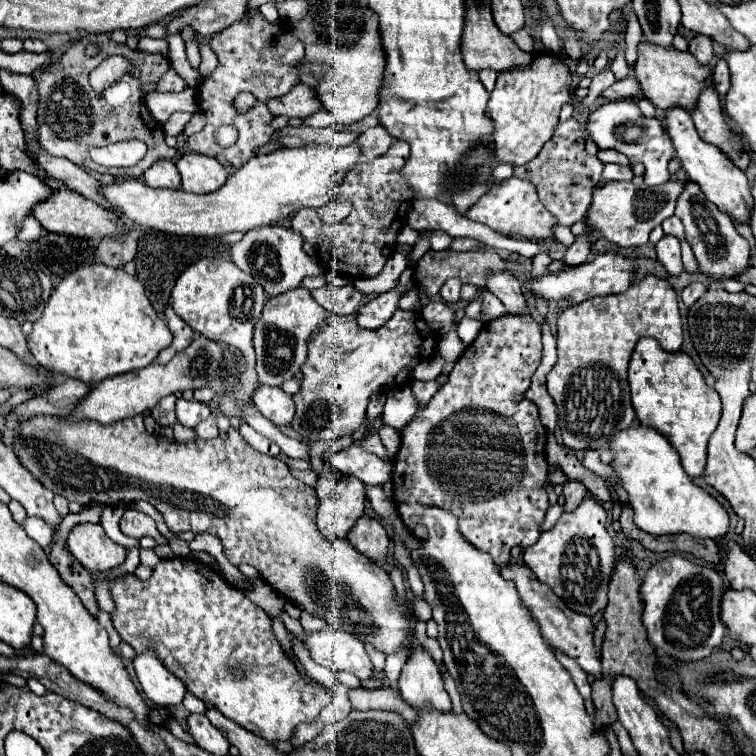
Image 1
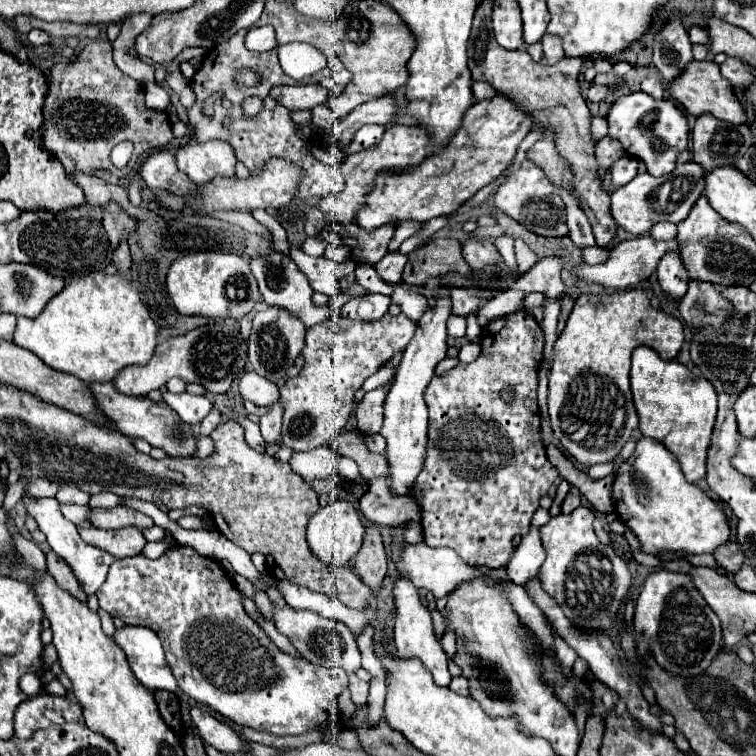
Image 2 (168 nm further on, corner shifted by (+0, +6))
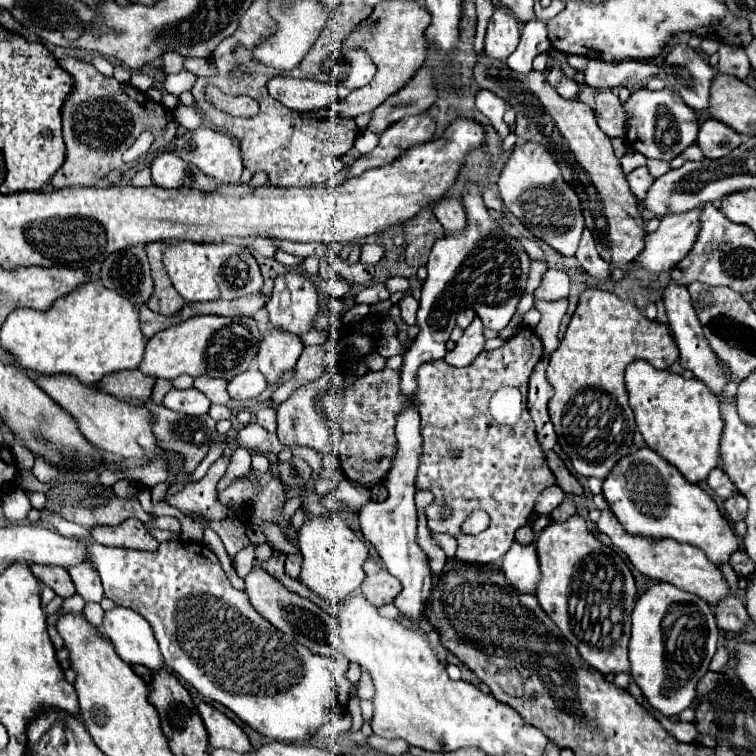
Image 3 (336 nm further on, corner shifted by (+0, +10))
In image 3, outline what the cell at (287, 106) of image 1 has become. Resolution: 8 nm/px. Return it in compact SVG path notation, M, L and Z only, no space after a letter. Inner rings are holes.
M277 76L267 86L275 100L283 102L285 106L293 106L293 110L299 112L311 112L339 102L335 86L317 80Z

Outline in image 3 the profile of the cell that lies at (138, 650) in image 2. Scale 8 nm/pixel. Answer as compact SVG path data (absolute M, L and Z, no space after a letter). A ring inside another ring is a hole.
M121 606L107 610L103 614L103 634L127 664L143 664L149 670L163 666L159 644L141 614Z

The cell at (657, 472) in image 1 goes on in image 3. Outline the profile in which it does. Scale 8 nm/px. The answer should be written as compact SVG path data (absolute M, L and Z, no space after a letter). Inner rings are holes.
M641 448L621 458L603 482L603 496L627 532L639 532L653 538L675 538L677 542L693 544L701 548L715 566L729 562L731 554L741 546L715 500L699 486L689 484L675 466L651 448Z

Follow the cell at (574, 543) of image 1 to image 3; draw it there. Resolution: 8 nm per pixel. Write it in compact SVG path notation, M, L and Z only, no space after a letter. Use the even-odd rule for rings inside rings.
M577 514L569 522L549 524L537 536L535 546L541 562L541 582L537 582L541 608L593 668L603 674L629 672L627 644L637 588L623 558L613 548L603 546Z

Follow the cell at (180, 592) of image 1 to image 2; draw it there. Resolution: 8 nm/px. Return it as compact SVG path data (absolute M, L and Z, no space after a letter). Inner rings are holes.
M173 546L173 548L169 548L167 552L163 552L157 560L149 560L149 558L145 558L145 556L141 556L141 554L139 554L139 556L131 556L131 558L123 558L123 560L115 560L115 562L111 564L111 568L109 568L107 580L103 582L103 586L101 586L99 592L97 592L97 598L99 598L99 606L101 606L105 612L109 612L111 616L121 618L127 626L145 626L145 628L151 628L155 634L159 634L159 638L161 638L161 642L163 642L163 650L165 650L165 654L167 654L167 662L169 662L173 674L175 674L175 678L177 678L179 688L181 688L187 696L191 696L193 700L211 706L213 710L217 710L219 714L223 714L225 718L229 718L229 720L233 720L233 722L237 722L237 724L241 724L241 726L249 726L249 728L253 728L253 730L261 730L261 732L275 734L275 736L295 736L295 734L303 734L303 732L307 732L313 724L319 724L319 722L325 722L325 720L327 720L327 710L331 710L331 708L337 704L337 696L339 696L341 690L347 686L347 676L345 676L345 672L343 672L341 668L321 668L321 666L313 666L313 664L307 662L307 660L301 660L301 662L299 662L299 660L295 660L295 658L283 654L283 652L269 640L269 636L263 632L263 628L259 628L259 626L247 616L247 612L245 612L245 608L243 608L243 600L241 600L243 594L235 588L233 578L223 570L223 566L221 566L217 560L213 560L213 558L203 558L203 556L199 556L199 554L197 554L193 548L189 548L189 546ZM231 630L237 632L237 634L243 634L243 638L247 636L247 640L241 640L241 644L229 640L229 638L227 638L227 632L231 632Z

